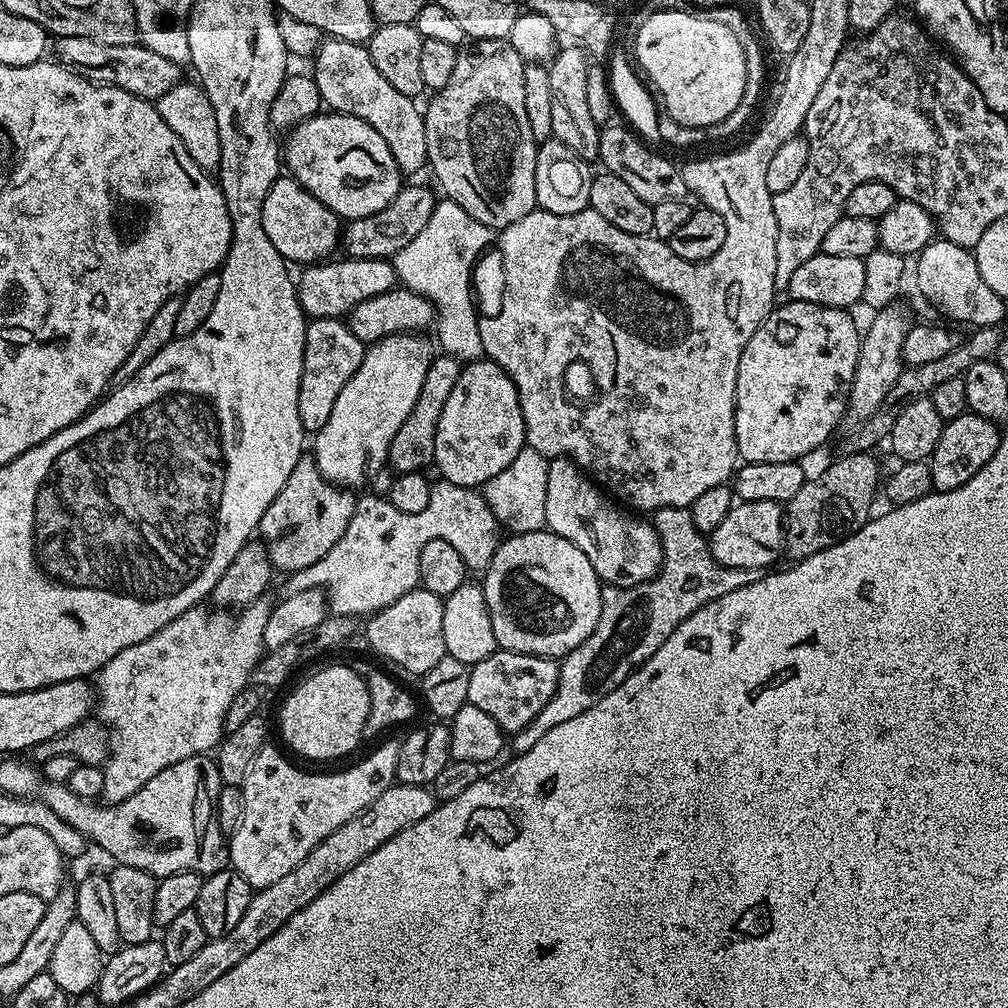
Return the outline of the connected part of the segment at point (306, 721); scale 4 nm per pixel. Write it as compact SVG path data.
M347 663L332 664L308 676L280 708L280 732L300 756L308 760L336 760L359 746L370 714L366 682Z

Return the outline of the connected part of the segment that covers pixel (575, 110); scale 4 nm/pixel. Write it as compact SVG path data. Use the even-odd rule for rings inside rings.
M580 46L561 47L547 65L550 74L550 111L552 115L552 134L555 140L570 146L578 158L589 162L600 155L601 125L594 122L586 103L586 74L590 58Z

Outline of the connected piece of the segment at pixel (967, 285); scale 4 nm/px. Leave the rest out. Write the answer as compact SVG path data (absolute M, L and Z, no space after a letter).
M938 238L933 240L921 251L916 263L916 284L919 292L942 314L954 320L953 323L970 324L972 328L1001 325L1001 320L1006 312L1006 302L996 295L990 286L986 286L981 274L978 273L978 266L975 255L966 248L955 246L949 240Z

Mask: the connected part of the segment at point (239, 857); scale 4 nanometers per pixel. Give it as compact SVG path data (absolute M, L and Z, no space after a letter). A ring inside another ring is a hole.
M399 743L384 744L376 748L365 760L357 762L353 768L345 772L303 772L295 768L286 757L280 756L280 752L273 746L266 746L254 758L250 766L250 774L243 782L244 790L244 817L236 832L231 833L230 843L226 848L226 856L231 867L253 890L259 890L278 882L278 878L290 874L314 846L322 842L338 826L350 822L362 810L366 810L391 784L397 783L396 767L398 766Z

